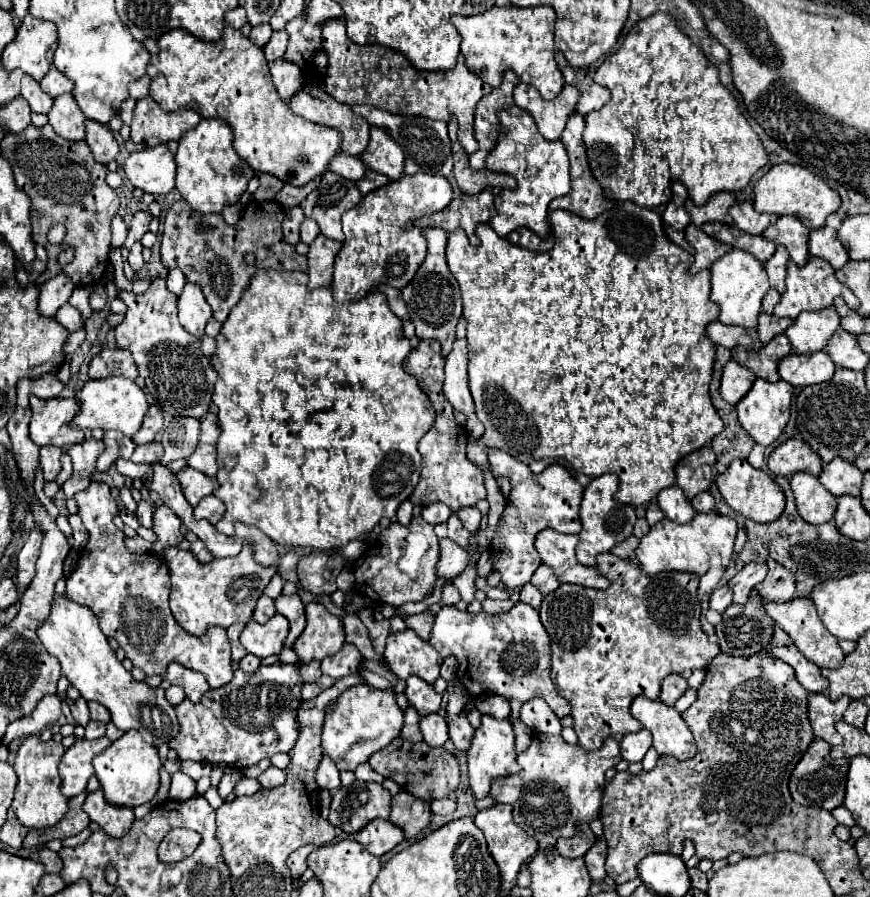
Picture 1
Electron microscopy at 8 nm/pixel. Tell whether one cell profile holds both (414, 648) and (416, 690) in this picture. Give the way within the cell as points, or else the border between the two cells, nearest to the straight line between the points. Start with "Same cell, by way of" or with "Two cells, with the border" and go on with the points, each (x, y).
Two cells, with the border (405, 680), (407, 680), (410, 676), (416, 675), (417, 677), (423, 679), (423, 681), (429, 683), (429, 685), (433, 685)

